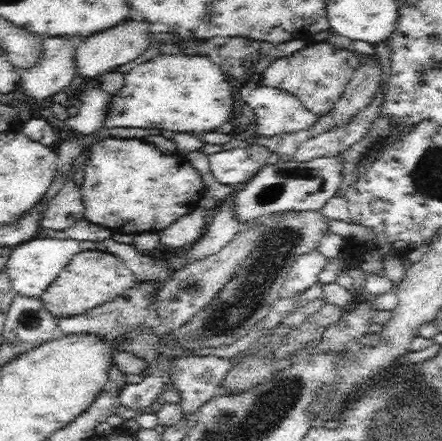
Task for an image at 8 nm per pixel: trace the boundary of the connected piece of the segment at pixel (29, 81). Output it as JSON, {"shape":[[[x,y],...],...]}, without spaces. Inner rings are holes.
{"shape":[[[45,35],[45,56],[39,66],[19,73],[20,85],[36,100],[50,97],[66,89],[76,74],[75,48],[77,37]]]}

